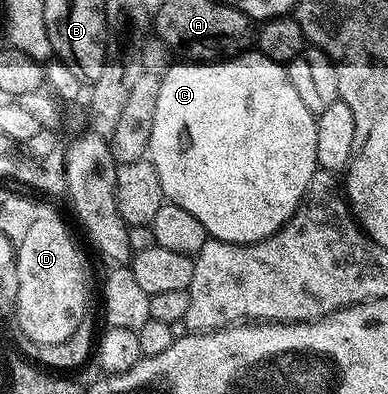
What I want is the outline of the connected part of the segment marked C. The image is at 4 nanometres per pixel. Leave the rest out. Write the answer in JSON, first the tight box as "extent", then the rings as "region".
{"extent":[148,53,320,243],"region":[[[238,53],[221,61],[178,61],[175,67],[168,68],[160,75],[160,97],[156,97],[156,117],[152,117],[148,158],[156,169],[156,177],[160,177],[165,202],[180,205],[180,209],[188,209],[188,213],[192,213],[192,217],[196,217],[196,221],[204,225],[209,238],[229,243],[255,243],[275,235],[302,204],[302,198],[308,189],[308,181],[312,181],[312,177],[320,169],[316,157],[317,124],[317,118],[296,94],[292,81],[288,81],[285,66],[268,57],[257,53]]]}

